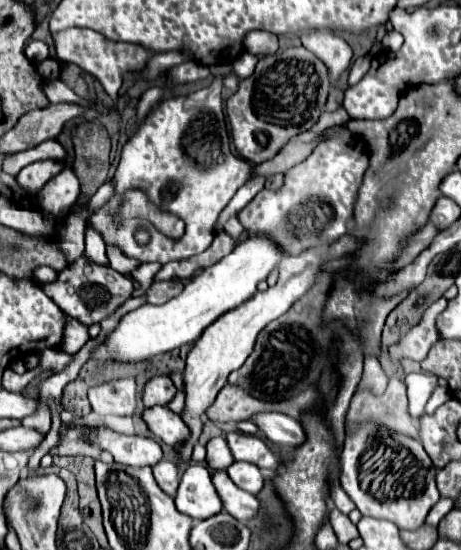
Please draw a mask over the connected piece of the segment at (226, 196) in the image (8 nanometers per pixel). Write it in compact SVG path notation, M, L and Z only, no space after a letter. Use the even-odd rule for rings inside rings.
M203 89L199 97L187 95L165 99L149 111L149 115L137 125L129 141L123 145L121 161L113 177L115 195L105 207L95 211L87 219L87 223L103 235L107 245L119 245L123 253L139 261L159 261L161 265L165 265L169 261L189 259L197 253L203 253L211 245L215 237L215 223L221 211L231 201L235 191L245 185L253 175L255 165L243 161L243 157L237 157L231 149L229 129L223 115L221 89L215 93L211 93L211 89ZM133 187L143 189L163 211L171 211L181 217L187 225L185 237L177 241L169 239L157 233L157 229L151 227L147 221L139 219L113 221L121 195L125 193L125 189ZM139 227L143 227L145 231ZM147 233L149 243L137 243L135 237L139 237L139 241L147 241Z

